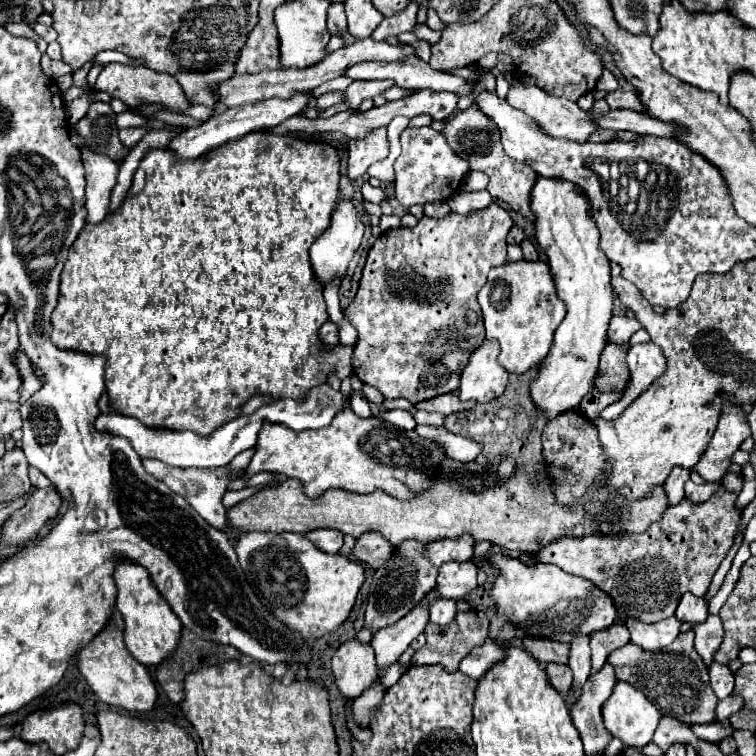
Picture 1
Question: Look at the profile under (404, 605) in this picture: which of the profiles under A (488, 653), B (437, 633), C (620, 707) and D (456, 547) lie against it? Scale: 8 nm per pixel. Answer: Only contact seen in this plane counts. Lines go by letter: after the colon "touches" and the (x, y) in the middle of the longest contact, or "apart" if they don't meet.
A: apart
B: apart
C: apart
D: touches (428, 558)

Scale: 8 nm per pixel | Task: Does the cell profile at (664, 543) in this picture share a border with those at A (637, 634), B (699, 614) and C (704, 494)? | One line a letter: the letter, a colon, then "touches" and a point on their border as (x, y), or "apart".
A: touches (650, 623)
B: touches (682, 596)
C: touches (703, 501)

